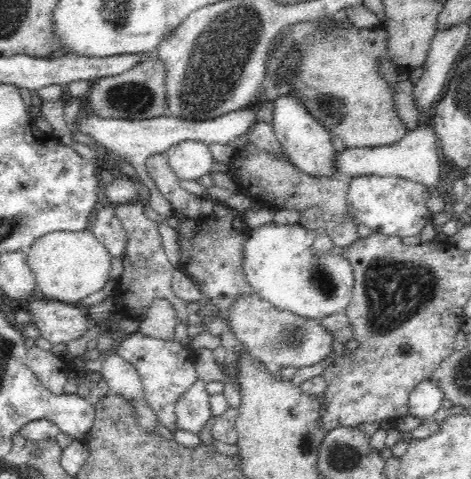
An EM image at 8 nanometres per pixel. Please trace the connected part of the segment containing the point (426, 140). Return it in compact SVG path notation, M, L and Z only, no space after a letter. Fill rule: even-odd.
M432 122L417 126L394 144L374 148L346 147L342 152L336 151L334 157L336 170L346 176L397 176L427 186L432 191L439 185L442 161L440 143Z

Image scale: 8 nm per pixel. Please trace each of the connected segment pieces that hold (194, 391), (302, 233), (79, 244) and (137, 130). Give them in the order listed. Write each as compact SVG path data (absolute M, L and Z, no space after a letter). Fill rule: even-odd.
M199 378L194 384L175 402L176 427L194 434L200 433L210 418L209 397L206 383Z
M273 223L260 228L250 228L248 238L242 246L242 259L244 259L242 267L248 283L261 300L280 311L288 311L304 319L324 319L331 315L342 315L347 310L355 286L352 265L338 248L328 251L317 251L312 248L316 238L313 229L304 228L299 223L290 225Z
M90 229L82 232L48 232L29 246L26 255L36 279L36 292L43 299L70 305L83 303L91 294L100 291L110 278L112 257Z
M250 106L246 109L230 111L218 118L214 117L210 120L184 120L164 116L156 118L146 118L144 120L120 120L111 118L100 118L99 116L87 116L83 113L76 120L73 130L80 131L82 134L88 134L89 138L97 143L105 146L107 150L123 156L136 169L138 179L148 188L150 198L147 206L155 210L166 218L173 216L174 210L170 206L170 202L160 194L160 190L156 186L154 179L145 173L144 164L148 160L148 156L152 154L162 154L167 152L172 146L176 146L184 141L195 140L206 144L228 144L230 140L238 138L238 136L247 136L250 128L256 122L256 107Z

